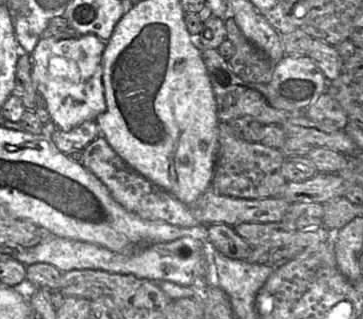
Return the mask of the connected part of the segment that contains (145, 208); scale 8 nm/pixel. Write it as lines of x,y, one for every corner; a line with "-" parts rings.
99,135
98,138
84,148
82,165
108,188
113,199
127,211
145,220
162,220
183,229
203,228
214,223
234,227
244,222
281,222
284,220
291,204
287,200
278,197
260,199
233,198
220,195
211,187
195,204
186,205
134,170
113,150
102,135

